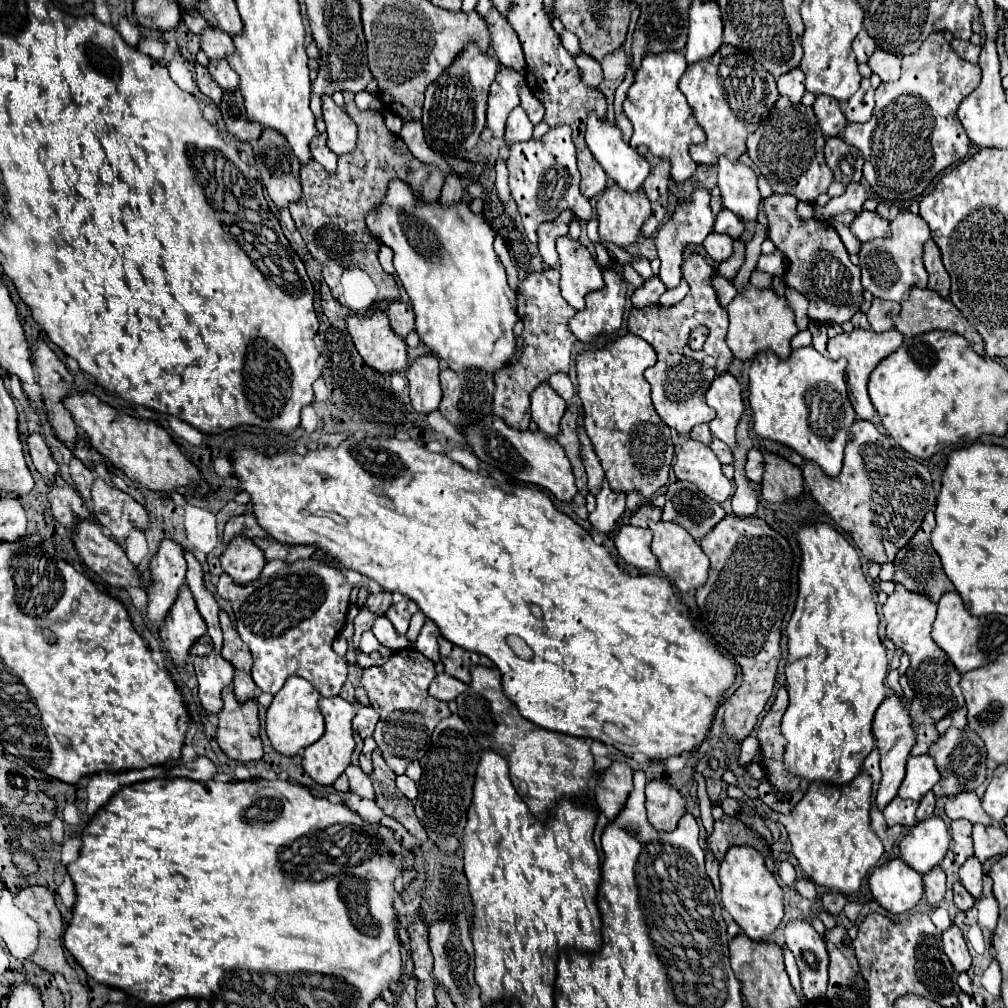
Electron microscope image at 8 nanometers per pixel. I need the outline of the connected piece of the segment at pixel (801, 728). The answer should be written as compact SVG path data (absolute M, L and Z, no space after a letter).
M804 524L796 532L796 540L802 550L802 562L798 570L796 608L786 626L788 662L784 674L788 682L790 704L782 718L782 734L788 740L784 766L788 772L808 780L846 784L860 772L864 758L876 746L872 736L872 716L888 694L884 684L888 674L888 658L878 638L876 604L862 572L858 552L830 524Z

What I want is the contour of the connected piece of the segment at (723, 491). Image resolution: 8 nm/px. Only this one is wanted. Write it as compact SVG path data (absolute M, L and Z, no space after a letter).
M686 440L682 444L674 462L674 474L680 480L696 484L700 492L716 502L724 502L726 498L730 498L730 480L722 474L716 454L700 442Z

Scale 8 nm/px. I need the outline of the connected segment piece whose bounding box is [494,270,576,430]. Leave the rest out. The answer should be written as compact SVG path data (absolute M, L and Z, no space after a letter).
M544 270L540 274L526 276L516 290L516 312L524 322L522 354L518 360L510 362L508 368L496 370L494 374L494 414L518 430L526 430L530 424L530 392L554 372L568 372L570 368L570 352L576 336L568 330L568 320L576 314L576 310L560 296L558 284L560 274L556 270Z

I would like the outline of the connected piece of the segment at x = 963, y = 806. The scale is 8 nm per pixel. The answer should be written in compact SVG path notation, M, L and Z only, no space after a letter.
M960 792L952 798L948 798L944 810L950 820L966 818L972 824L984 824L984 826L992 824L992 818L982 810L980 798L974 792Z

